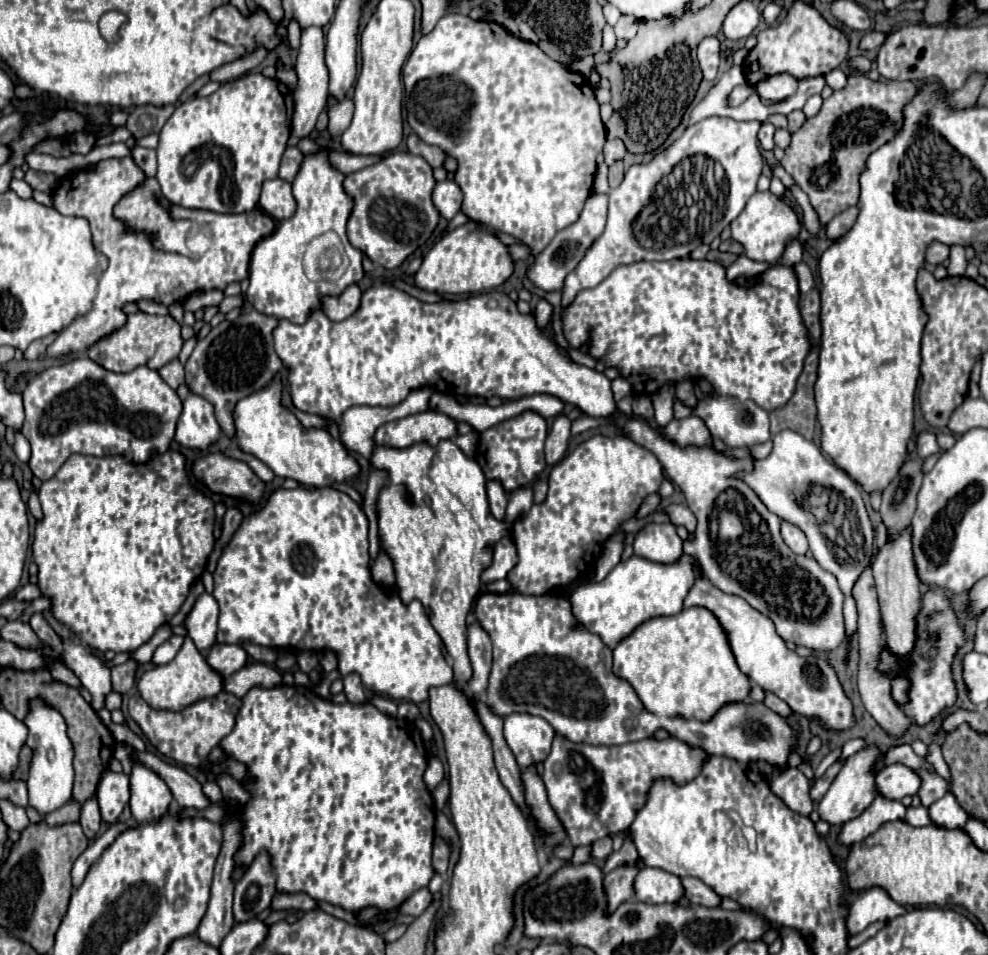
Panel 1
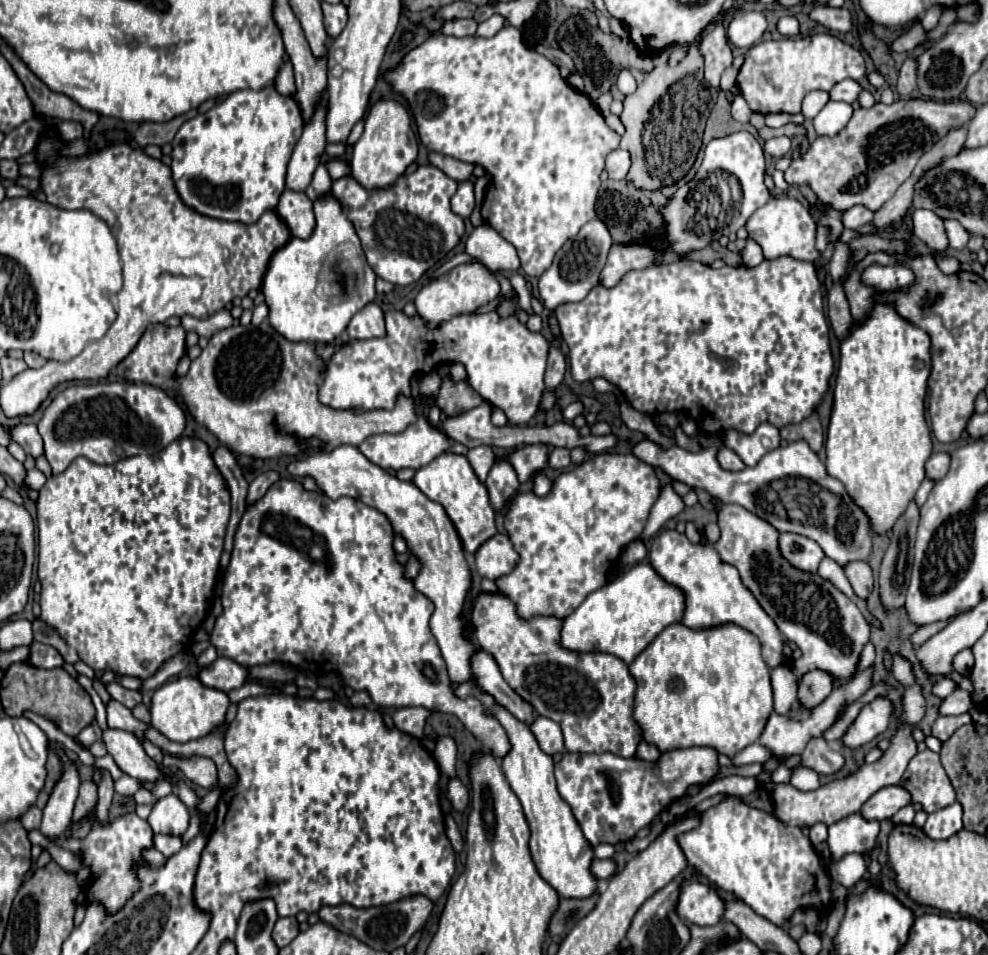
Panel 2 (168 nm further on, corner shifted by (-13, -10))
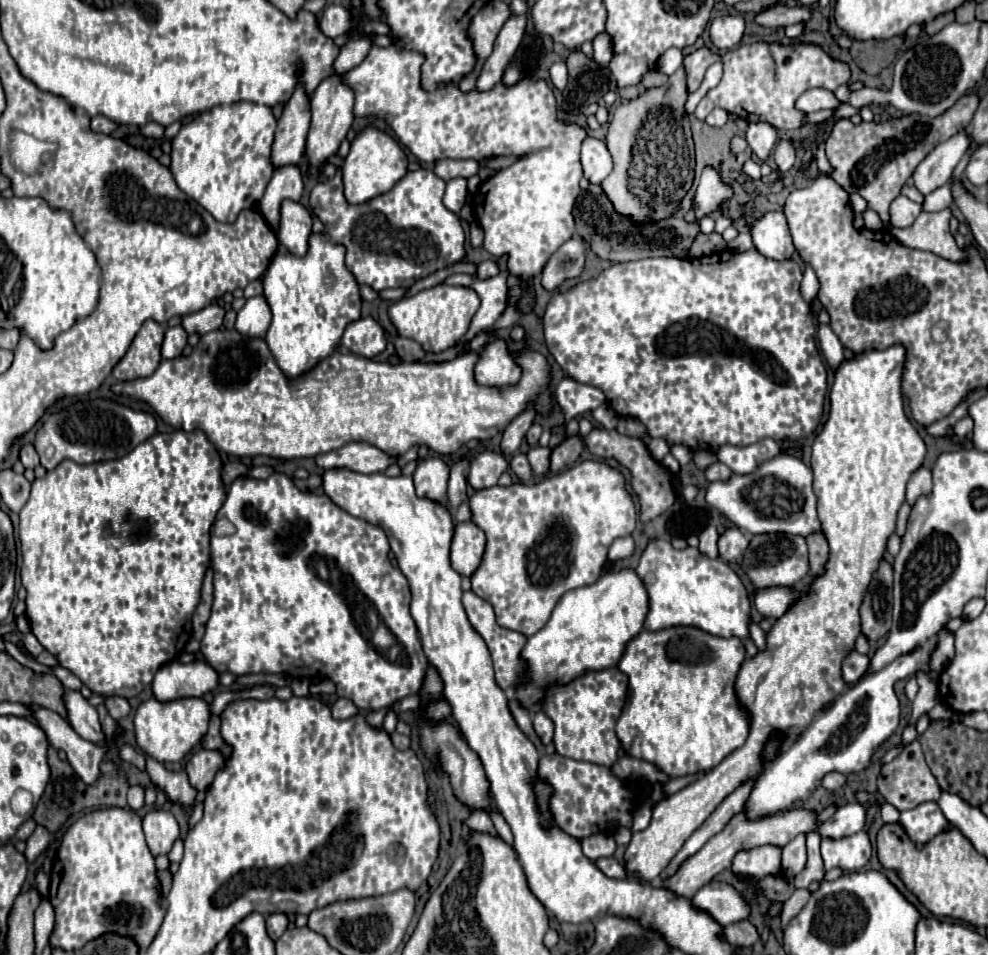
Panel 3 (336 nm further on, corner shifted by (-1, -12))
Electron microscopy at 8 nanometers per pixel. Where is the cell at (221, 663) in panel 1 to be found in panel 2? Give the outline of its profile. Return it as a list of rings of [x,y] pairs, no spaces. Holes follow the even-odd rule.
[[[216,658],[210,666],[196,672],[196,678],[208,688],[230,692],[246,682],[248,670],[230,658]]]

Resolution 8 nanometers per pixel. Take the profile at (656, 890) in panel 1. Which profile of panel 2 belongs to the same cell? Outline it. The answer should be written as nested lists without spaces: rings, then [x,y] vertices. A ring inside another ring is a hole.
[[[688,880],[682,884],[676,912],[686,922],[698,926],[714,926],[722,920],[724,908],[726,902],[722,900],[722,896],[714,886],[696,880]]]

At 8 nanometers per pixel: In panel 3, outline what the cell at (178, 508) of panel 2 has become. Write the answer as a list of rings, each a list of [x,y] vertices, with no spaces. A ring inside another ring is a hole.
[[[176,430],[170,434],[156,434],[142,442],[136,450],[118,460],[106,460],[96,464],[76,464],[64,460],[44,478],[32,482],[32,492],[26,506],[20,510],[20,546],[22,546],[22,586],[26,588],[26,616],[30,618],[32,634],[38,642],[58,658],[60,666],[76,674],[84,686],[102,696],[138,696],[154,678],[160,666],[180,656],[186,642],[192,636],[192,614],[200,602],[202,580],[210,562],[210,528],[216,520],[218,510],[226,500],[226,488],[222,488],[222,460],[218,450],[206,440],[204,432]]]

